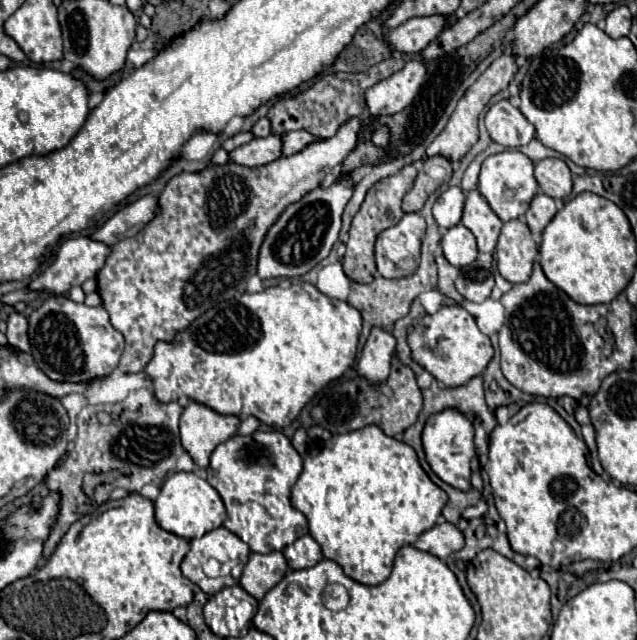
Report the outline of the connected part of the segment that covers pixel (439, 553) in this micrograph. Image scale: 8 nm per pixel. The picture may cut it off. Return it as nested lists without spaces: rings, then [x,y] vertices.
[[[441,522],[441,524],[433,526],[431,530],[423,532],[413,546],[417,550],[437,556],[439,560],[447,560],[447,556],[451,556],[453,552],[463,548],[463,534],[455,524]]]

